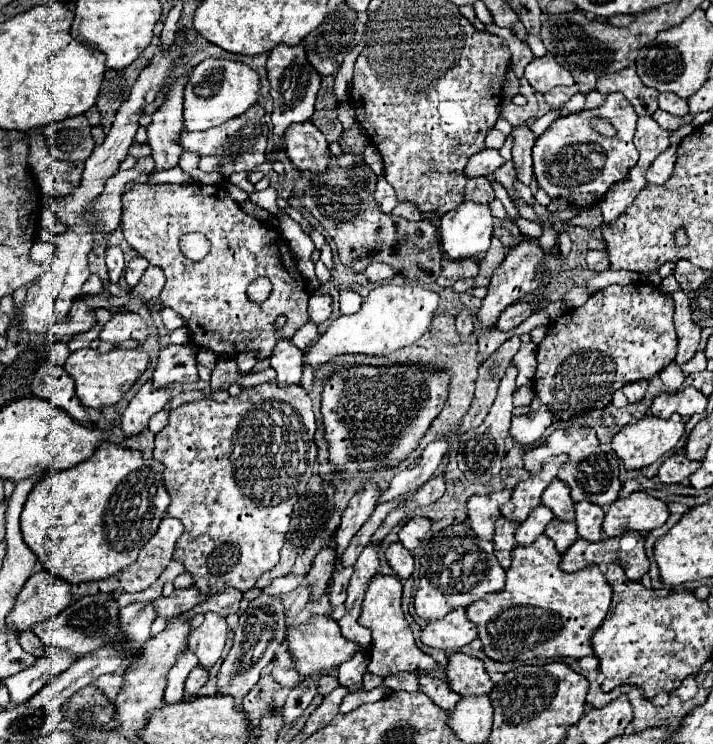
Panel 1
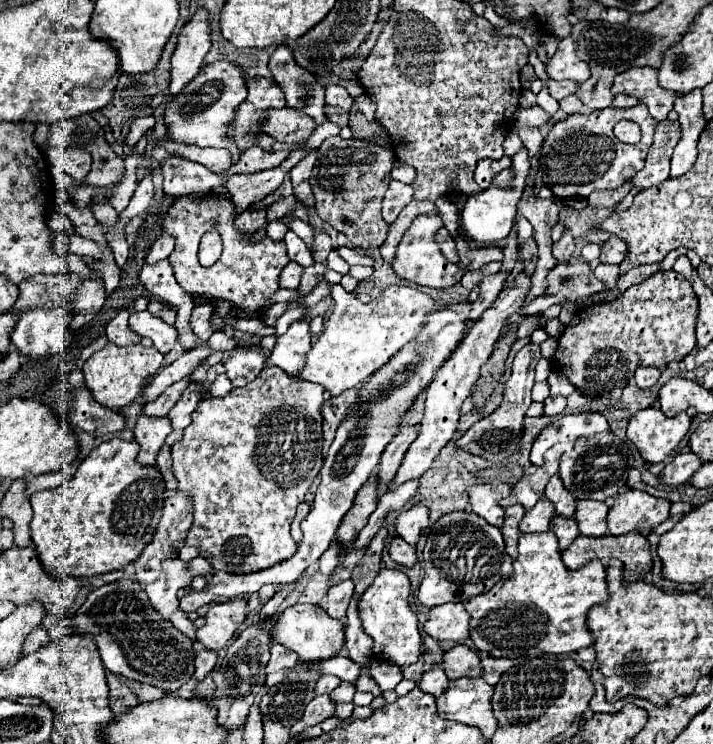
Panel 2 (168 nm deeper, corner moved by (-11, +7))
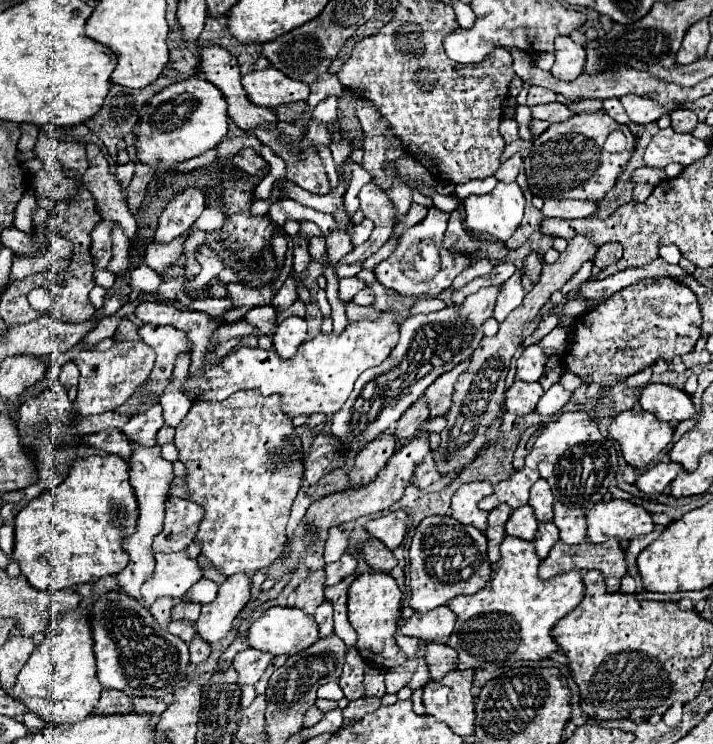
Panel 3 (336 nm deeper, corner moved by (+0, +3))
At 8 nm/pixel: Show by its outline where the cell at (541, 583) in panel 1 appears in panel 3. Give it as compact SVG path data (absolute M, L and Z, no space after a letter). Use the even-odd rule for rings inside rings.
M506 537L500 545L500 561L492 565L490 583L474 595L458 595L446 605L456 613L456 629L448 645L456 649L456 669L486 669L496 671L518 661L540 661L558 645L552 641L552 627L558 619L570 613L584 597L582 571L560 573L542 581L538 577L540 559L532 541Z

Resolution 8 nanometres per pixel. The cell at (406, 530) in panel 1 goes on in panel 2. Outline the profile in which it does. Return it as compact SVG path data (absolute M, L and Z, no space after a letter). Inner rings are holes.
M415 505L407 511L403 511L395 521L395 529L397 529L399 537L403 537L411 545L417 545L421 533L427 527L429 527L429 509L423 505Z

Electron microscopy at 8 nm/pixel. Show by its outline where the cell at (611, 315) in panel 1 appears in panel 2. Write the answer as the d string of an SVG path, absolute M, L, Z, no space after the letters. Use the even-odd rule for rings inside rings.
M675 271L655 273L649 279L625 289L615 301L585 307L585 319L573 319L559 335L553 361L559 361L559 371L571 381L571 385L579 393L591 399L603 397L605 391L609 393L615 387L625 387L635 369L663 367L671 361L681 361L687 353L691 353L695 349L695 317L697 297L687 279ZM651 287L655 287L657 293L653 293Z

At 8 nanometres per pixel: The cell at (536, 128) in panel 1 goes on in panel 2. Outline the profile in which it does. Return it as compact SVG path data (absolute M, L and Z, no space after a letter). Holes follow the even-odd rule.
M515 153L513 157L513 169L515 169L515 179L513 179L513 189L501 189L501 187L489 187L487 191L473 195L467 199L463 213L461 213L461 233L467 241L475 241L481 245L489 245L495 241L501 241L509 235L515 223L515 213L517 213L517 201L521 197L525 177L529 171L529 157L527 153Z

